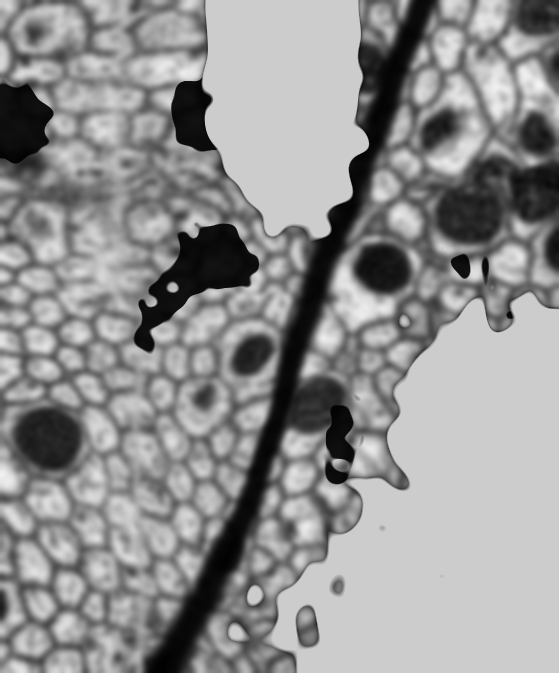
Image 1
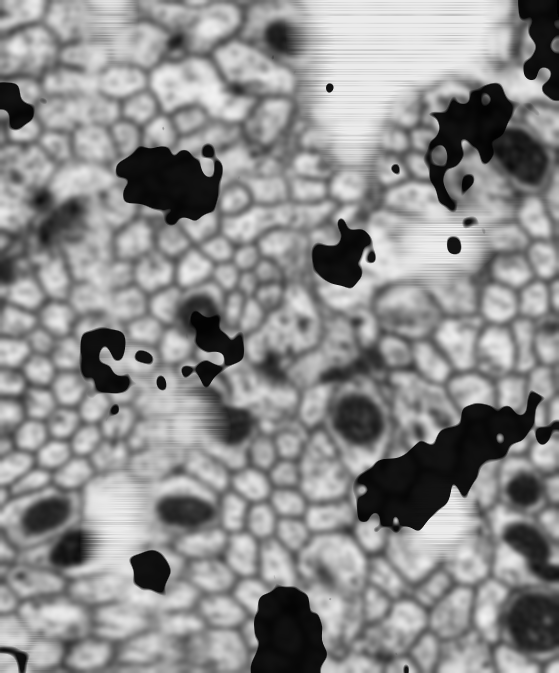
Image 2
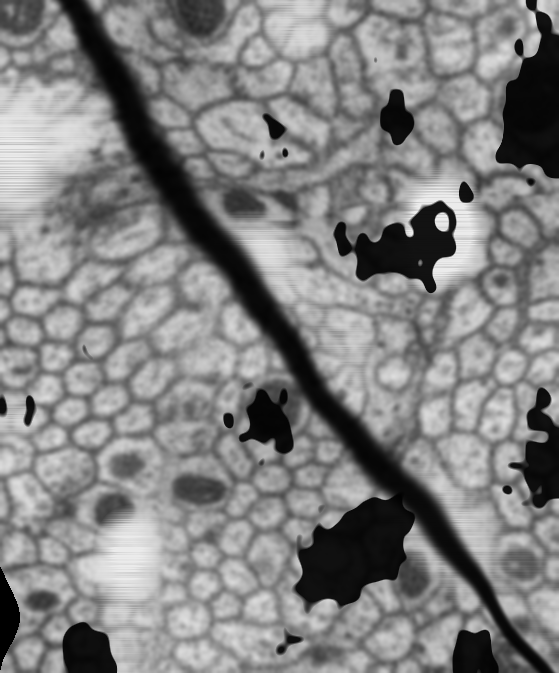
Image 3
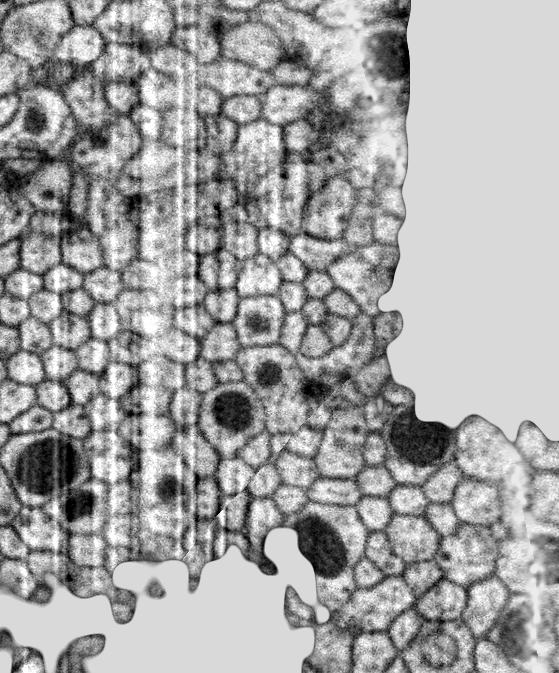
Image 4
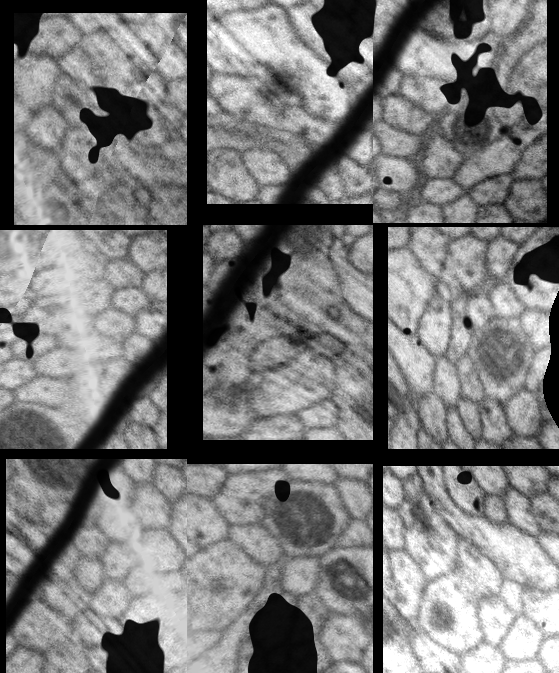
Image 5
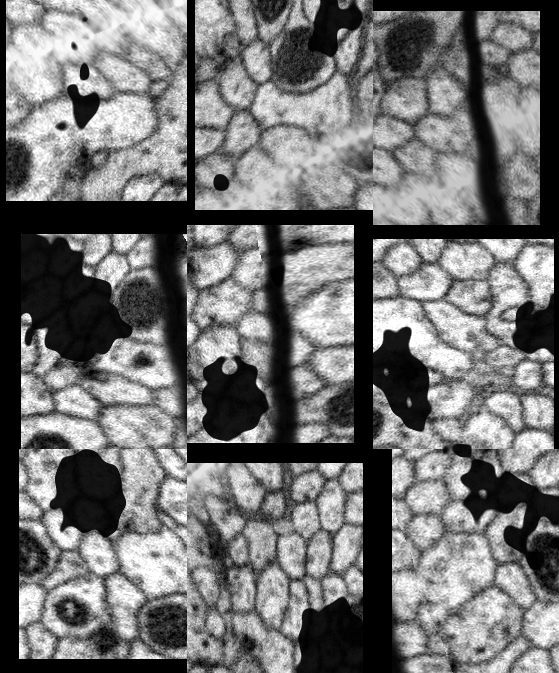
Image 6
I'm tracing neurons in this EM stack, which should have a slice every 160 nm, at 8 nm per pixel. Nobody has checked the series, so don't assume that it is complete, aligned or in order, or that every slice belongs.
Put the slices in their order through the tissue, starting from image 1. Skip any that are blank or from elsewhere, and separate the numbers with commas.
1, 4, 2, 3, 6, 5

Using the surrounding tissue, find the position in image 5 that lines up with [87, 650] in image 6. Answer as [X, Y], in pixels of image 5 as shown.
[356, 618]

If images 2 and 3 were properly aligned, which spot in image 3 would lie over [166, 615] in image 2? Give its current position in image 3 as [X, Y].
[161, 581]

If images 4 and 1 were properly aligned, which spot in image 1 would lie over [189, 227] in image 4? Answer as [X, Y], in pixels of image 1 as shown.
[134, 221]

